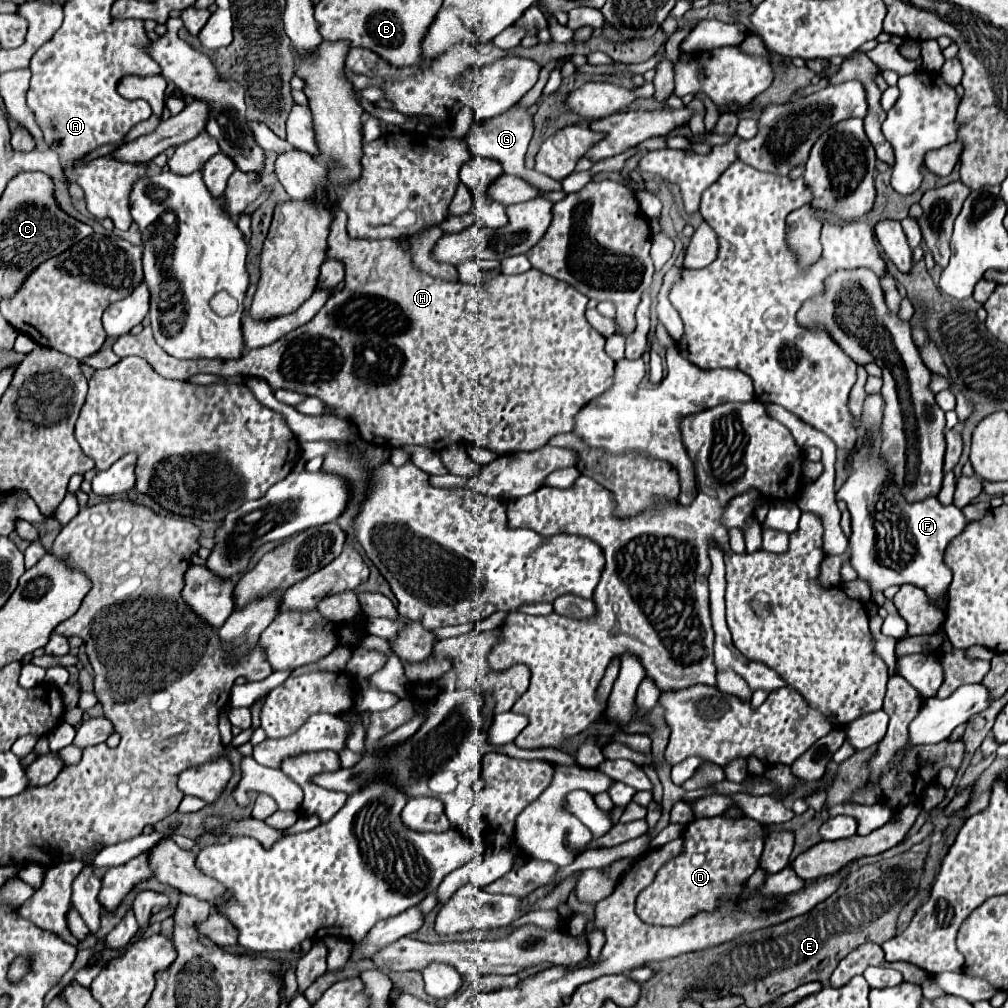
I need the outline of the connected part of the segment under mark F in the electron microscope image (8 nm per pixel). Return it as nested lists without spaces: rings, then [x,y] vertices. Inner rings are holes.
[[[879,437],[863,439],[853,459],[853,471],[837,491],[837,499],[843,499],[851,513],[851,565],[861,579],[871,583],[871,591],[911,583],[927,591],[929,599],[941,607],[945,589],[951,583],[951,569],[945,565],[945,549],[963,533],[969,521],[959,507],[941,505],[937,497],[909,503],[895,485],[887,461],[881,457],[879,441]],[[879,501],[889,501],[889,511],[879,511]]]

